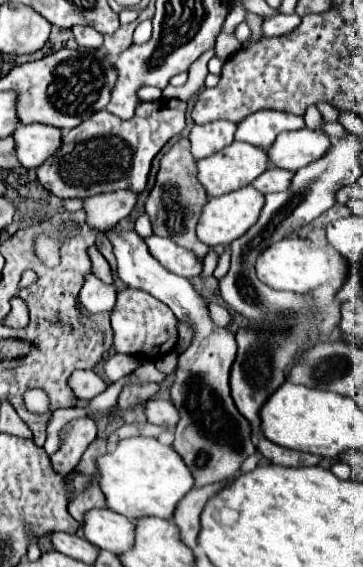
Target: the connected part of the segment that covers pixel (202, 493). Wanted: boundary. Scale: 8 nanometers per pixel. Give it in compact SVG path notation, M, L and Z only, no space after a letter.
M231 480L227 482L215 482L215 484L207 484L201 488L193 488L189 490L189 494L179 502L173 522L179 526L181 530L181 540L189 546L195 548L197 546L197 534L201 530L199 526L199 516L203 512L203 506L207 504L207 500L217 494L221 488L225 488Z

